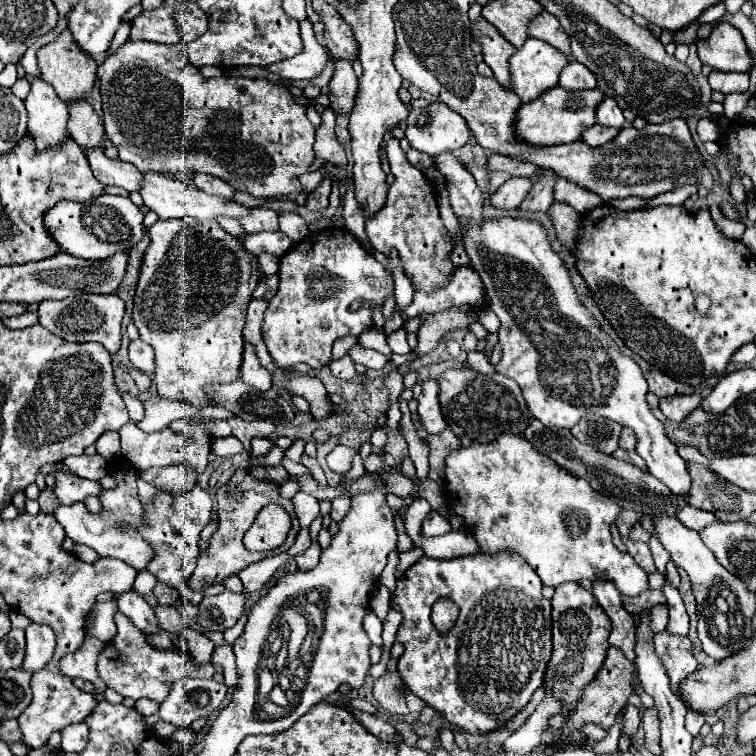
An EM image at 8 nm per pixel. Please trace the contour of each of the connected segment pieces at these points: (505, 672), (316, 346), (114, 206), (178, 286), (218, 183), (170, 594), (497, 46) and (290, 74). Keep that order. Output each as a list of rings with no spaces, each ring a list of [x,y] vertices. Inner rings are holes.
[[[511,551],[495,555],[477,553],[457,559],[421,557],[397,579],[397,591],[391,601],[403,615],[397,641],[403,643],[405,653],[399,657],[397,669],[405,687],[467,733],[483,735],[505,725],[507,719],[529,703],[535,689],[543,685],[547,659],[551,657],[551,601],[541,595],[541,587],[539,577],[527,567],[527,561]],[[439,597],[447,597],[459,605],[459,619],[447,637],[441,637],[429,619],[431,605]]]
[[[321,229],[309,233],[301,243],[291,247],[279,261],[279,291],[269,301],[263,321],[263,341],[273,363],[289,371],[297,363],[307,363],[309,367],[325,367],[331,361],[333,341],[345,335],[359,335],[371,327],[373,311],[383,307],[387,297],[395,295],[393,275],[371,255],[353,233],[347,229]],[[361,301],[363,305],[357,311],[351,311],[351,305]]]
[[[99,195],[85,203],[61,199],[51,209],[45,211],[43,225],[63,253],[89,261],[101,261],[113,257],[115,253],[129,251],[143,237],[141,209],[135,207],[129,197],[117,195]]]
[[[167,219],[167,221],[157,221],[155,225],[149,227],[149,237],[151,243],[147,247],[147,251],[143,253],[141,259],[141,273],[139,273],[139,281],[137,281],[137,291],[135,291],[135,307],[133,307],[133,321],[139,329],[139,337],[141,341],[149,343],[155,351],[155,385],[157,385],[157,393],[161,397],[167,399],[181,399],[181,401],[189,401],[195,405],[207,405],[207,395],[203,391],[203,385],[211,385],[211,383],[231,383],[239,379],[239,369],[241,369],[241,361],[243,361],[243,327],[245,327],[245,315],[247,315],[247,303],[251,301],[253,289],[257,287],[259,281],[259,265],[257,265],[257,257],[247,253],[241,245],[239,239],[227,235],[217,221],[197,221],[197,219]]]
[[[193,173],[193,183],[195,183],[195,187],[199,187],[201,191],[205,191],[209,195],[219,195],[219,197],[225,197],[225,199],[233,197],[233,189],[217,177],[203,175],[203,173]]]
[[[157,583],[157,587],[153,591],[155,591],[155,597],[157,597],[157,603],[161,603],[161,605],[175,605],[177,599],[179,599],[175,589],[167,587],[163,583]]]
[[[483,17],[471,23],[471,37],[483,49],[483,61],[493,69],[493,77],[507,87],[509,83],[509,57],[515,47]]]
[[[305,19],[301,23],[301,39],[303,39],[303,51],[301,53],[297,53],[291,59],[285,59],[281,63],[273,63],[267,69],[271,73],[279,75],[281,79],[291,79],[291,81],[301,81],[301,79],[309,81],[315,75],[319,75],[329,61],[329,53],[315,39],[313,25],[309,19]]]

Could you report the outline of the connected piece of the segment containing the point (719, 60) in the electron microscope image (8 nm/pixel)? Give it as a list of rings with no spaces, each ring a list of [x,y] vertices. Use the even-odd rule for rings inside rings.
[[[719,23],[707,39],[697,41],[699,59],[717,71],[749,73],[753,57],[745,45],[741,31],[729,23]]]

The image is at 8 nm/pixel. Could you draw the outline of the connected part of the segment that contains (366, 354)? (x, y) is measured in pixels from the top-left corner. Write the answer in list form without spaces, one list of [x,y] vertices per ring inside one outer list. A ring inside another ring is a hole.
[[[355,345],[355,347],[349,351],[349,355],[353,357],[355,363],[361,363],[361,365],[371,367],[371,369],[377,369],[377,371],[381,371],[381,369],[387,365],[387,357],[385,357],[385,355],[381,355],[381,353],[377,353],[377,351],[371,351],[371,349],[365,349],[365,347],[361,347],[361,345]]]

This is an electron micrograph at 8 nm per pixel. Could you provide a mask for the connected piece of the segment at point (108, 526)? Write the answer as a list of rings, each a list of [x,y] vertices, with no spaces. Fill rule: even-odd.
[[[127,463],[115,465],[111,471],[117,479],[117,489],[107,489],[99,497],[103,503],[103,511],[99,514],[90,513],[83,501],[66,506],[60,504],[54,512],[55,518],[65,529],[67,537],[71,537],[75,543],[83,543],[91,549],[95,549],[101,557],[117,557],[125,563],[131,563],[137,571],[147,567],[147,561],[153,557],[153,549],[149,543],[143,543],[139,539],[139,533],[135,529],[123,529],[121,525],[127,523],[131,527],[137,527],[143,523],[143,505],[137,499],[137,483],[135,483],[135,471]]]

